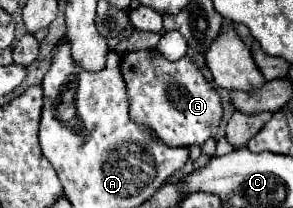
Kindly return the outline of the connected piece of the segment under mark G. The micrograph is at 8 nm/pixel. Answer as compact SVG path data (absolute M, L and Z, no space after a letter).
M157 49L129 51L121 57L121 75L127 85L131 121L153 129L165 145L203 145L209 137L215 137L223 117L221 95L203 77L191 57L169 61Z

